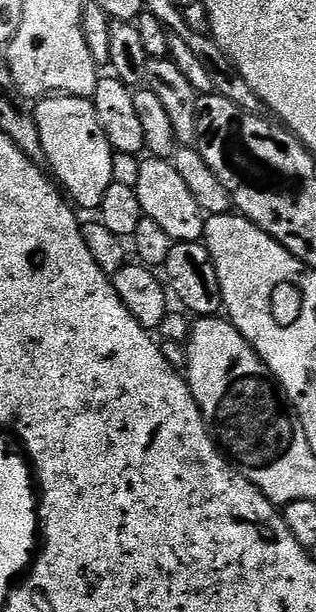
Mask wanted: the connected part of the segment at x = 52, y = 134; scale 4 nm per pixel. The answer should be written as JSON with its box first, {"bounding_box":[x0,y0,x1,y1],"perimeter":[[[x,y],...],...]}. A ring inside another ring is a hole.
{"bounding_box":[33,96,116,211],"perimeter":[[[47,96],[33,107],[33,111],[40,128],[40,144],[44,144],[45,165],[49,173],[79,211],[97,211],[98,205],[104,200],[104,192],[108,192],[115,182],[112,164],[116,151],[111,148],[108,136],[96,116],[93,101],[88,98]]]}

